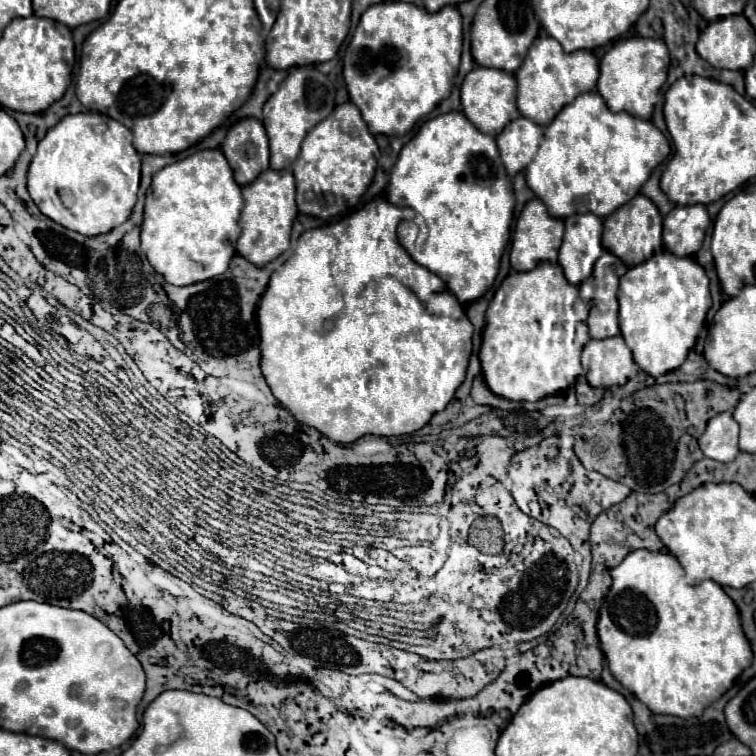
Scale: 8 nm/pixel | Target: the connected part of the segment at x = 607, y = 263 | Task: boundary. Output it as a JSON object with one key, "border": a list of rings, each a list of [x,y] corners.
{"border":[[[606,251],[594,265],[590,279],[586,279],[586,283],[580,285],[580,297],[586,303],[594,303],[590,307],[590,317],[588,317],[590,335],[594,339],[606,339],[606,337],[614,337],[620,333],[620,329],[618,329],[618,279],[624,273],[626,273],[626,265],[616,255],[610,255]]]}

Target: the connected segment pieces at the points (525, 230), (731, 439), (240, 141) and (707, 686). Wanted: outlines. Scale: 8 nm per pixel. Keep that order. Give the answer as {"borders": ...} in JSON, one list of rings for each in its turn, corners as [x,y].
{"borders":[[[[540,199],[528,201],[526,207],[524,207],[524,213],[520,213],[520,217],[516,221],[516,229],[514,229],[514,239],[512,239],[512,247],[510,247],[512,267],[516,271],[530,271],[540,261],[556,263],[558,247],[562,243],[562,237],[564,237],[564,221],[548,215],[546,205]]],[[[730,411],[718,413],[708,421],[704,435],[698,439],[700,449],[706,457],[728,463],[738,455],[738,423]]],[[[242,119],[231,126],[222,153],[226,155],[238,185],[254,181],[269,168],[269,140],[264,125],[258,119]]],[[[636,549],[610,571],[614,583],[602,601],[598,617],[598,639],[608,659],[610,673],[630,689],[652,713],[674,717],[696,717],[718,701],[752,663],[752,647],[744,635],[738,607],[714,581],[688,585],[684,569],[672,553]]]]}

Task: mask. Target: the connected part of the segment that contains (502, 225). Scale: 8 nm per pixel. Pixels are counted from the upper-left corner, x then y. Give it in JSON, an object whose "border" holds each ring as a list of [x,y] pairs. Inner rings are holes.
{"border":[[[450,111],[422,123],[398,155],[386,197],[396,207],[410,207],[415,211],[413,219],[400,221],[398,239],[418,265],[436,273],[462,305],[488,291],[498,273],[504,247],[510,241],[515,205],[512,181],[502,167],[492,135],[482,135],[482,131],[478,131],[460,111]]]}

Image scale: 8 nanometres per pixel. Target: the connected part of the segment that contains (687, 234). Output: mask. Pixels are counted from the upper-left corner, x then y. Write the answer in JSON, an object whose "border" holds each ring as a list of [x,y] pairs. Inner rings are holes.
{"border":[[[676,205],[664,217],[662,241],[674,255],[694,255],[702,247],[708,225],[710,217],[704,205]]]}

